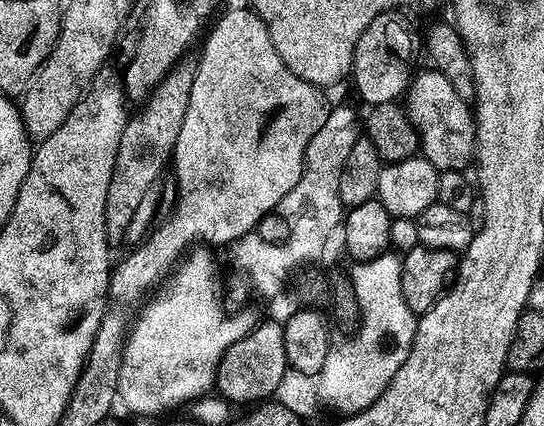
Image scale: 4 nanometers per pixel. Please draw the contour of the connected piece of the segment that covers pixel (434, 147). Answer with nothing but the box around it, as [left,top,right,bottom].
[405,68,475,170]

